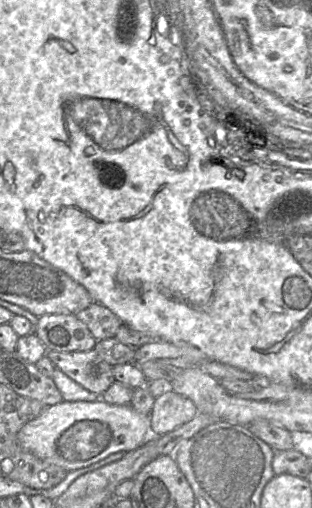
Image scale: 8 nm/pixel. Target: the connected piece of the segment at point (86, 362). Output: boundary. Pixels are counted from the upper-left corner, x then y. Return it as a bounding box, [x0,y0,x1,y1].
[46,348,115,395]

